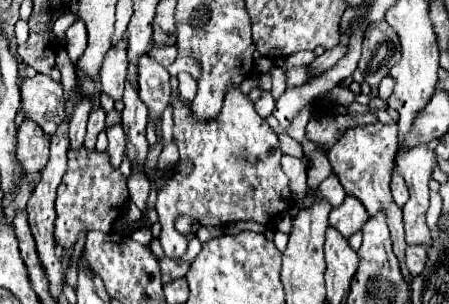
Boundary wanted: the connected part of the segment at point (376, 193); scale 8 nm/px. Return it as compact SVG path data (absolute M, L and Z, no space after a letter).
M381 122L377 124L367 124L367 126L355 126L351 130L345 132L345 136L333 144L333 148L327 152L327 158L333 166L333 174L341 180L345 192L349 196L359 198L369 216L375 216L379 212L385 214L389 230L391 230L391 240L393 240L393 252L399 258L401 264L401 272L405 276L405 280L409 282L409 270L405 268L405 232L403 232L403 224L401 224L401 208L395 204L393 196L391 196L391 176L393 176L393 156L397 152L397 126L385 126Z

